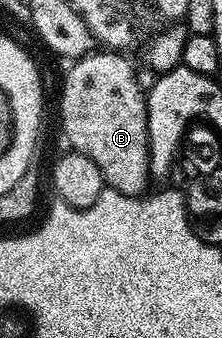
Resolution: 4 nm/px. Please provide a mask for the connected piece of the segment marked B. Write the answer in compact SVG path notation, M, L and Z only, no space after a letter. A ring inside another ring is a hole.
M92 50L87 56L75 59L62 84L62 132L69 147L84 154L100 166L107 185L129 196L142 196L152 184L149 170L149 134L146 117L147 93L138 85L138 76L123 53L113 50Z

